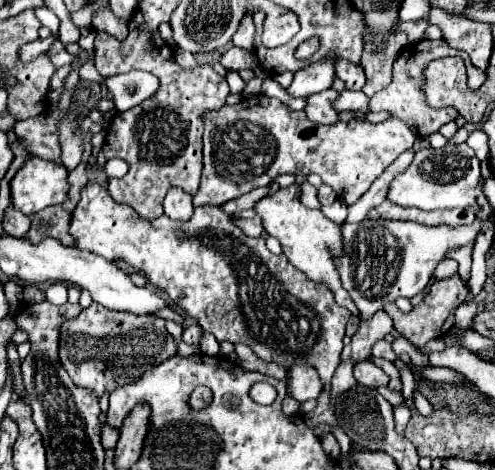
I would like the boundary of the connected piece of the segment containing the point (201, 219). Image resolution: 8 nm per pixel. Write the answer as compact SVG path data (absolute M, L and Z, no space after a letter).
M88 181L80 191L80 201L72 211L70 235L76 239L78 249L94 251L110 261L126 261L134 269L140 269L152 285L166 291L168 297L178 303L196 323L204 327L204 331L212 333L218 343L244 343L248 345L260 359L274 361L282 367L290 367L292 363L310 363L318 369L323 391L318 398L318 405L310 411L304 421L310 429L325 423L330 428L338 426L334 411L330 407L330 379L340 363L344 327L350 319L350 311L344 311L334 301L334 293L324 283L316 283L308 279L302 271L292 267L288 259L280 259L272 255L262 237L246 237L238 227L234 227L232 217L226 215L220 207L204 205L196 207L194 215L188 223L176 223L162 215L160 219L140 219L132 207L118 205L108 191L96 181Z

